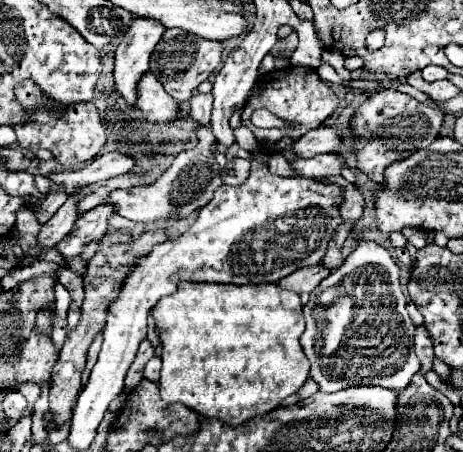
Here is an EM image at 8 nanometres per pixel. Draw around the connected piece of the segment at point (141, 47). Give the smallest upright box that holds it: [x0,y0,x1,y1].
[115,18,165,104]

